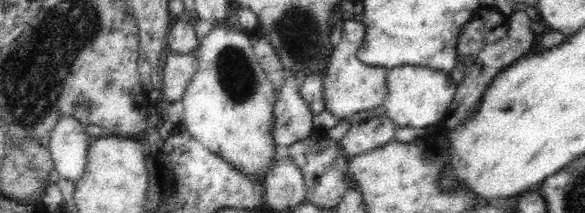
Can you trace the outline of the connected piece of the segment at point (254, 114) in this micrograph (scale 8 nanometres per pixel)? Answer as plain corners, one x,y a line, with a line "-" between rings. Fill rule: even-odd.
218,24
204,35
195,50
198,68
181,99
186,130
245,176
264,183
266,172
276,160
272,130
278,93
258,62
250,36
239,28

